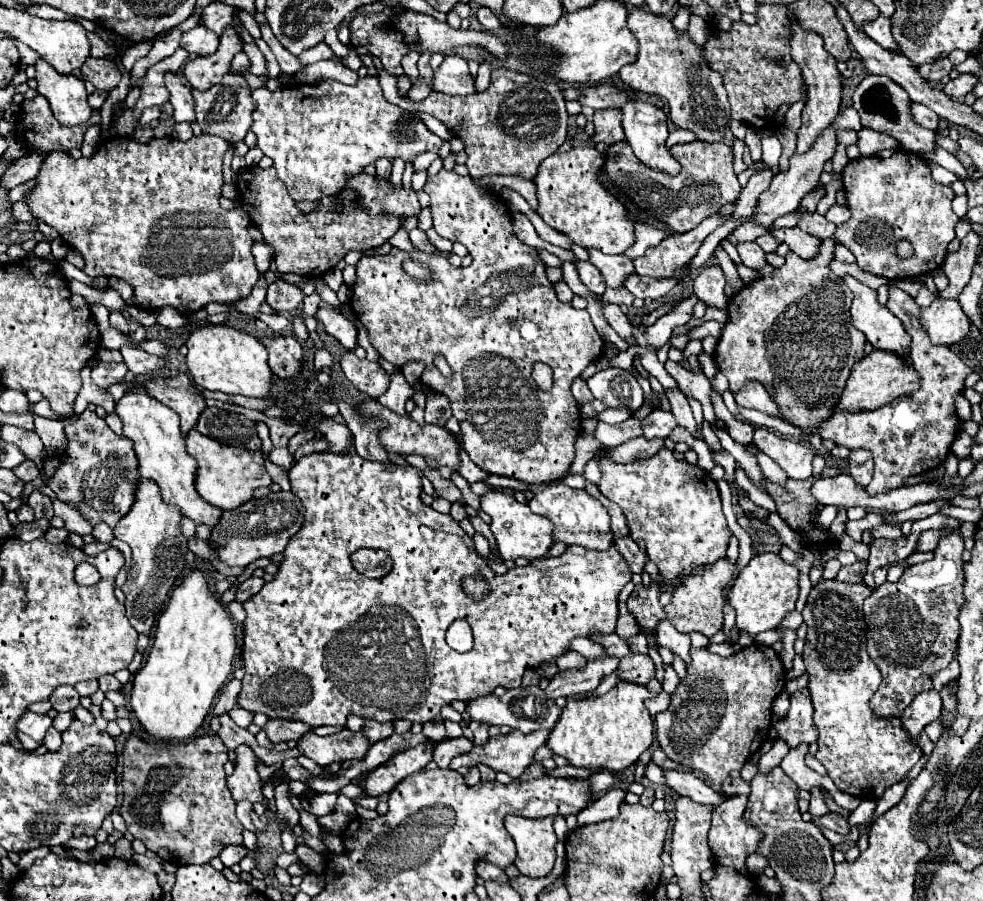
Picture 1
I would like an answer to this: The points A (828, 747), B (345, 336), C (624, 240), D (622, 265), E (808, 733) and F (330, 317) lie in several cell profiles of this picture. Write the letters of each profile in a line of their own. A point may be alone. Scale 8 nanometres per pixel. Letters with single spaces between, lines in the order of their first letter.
A
B F
C
D
E

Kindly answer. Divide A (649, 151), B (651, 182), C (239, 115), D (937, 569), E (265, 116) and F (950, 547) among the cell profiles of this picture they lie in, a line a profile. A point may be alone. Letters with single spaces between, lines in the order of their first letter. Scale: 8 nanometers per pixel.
A
B
C
D F
E

